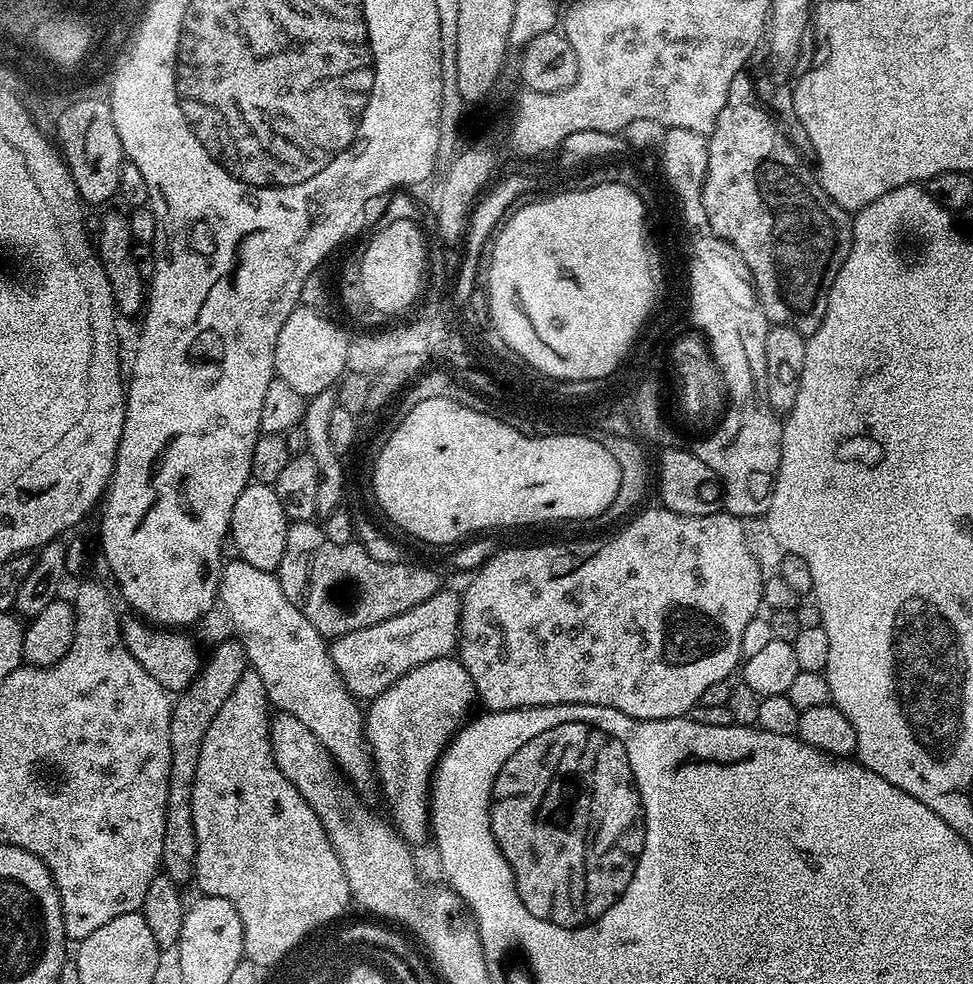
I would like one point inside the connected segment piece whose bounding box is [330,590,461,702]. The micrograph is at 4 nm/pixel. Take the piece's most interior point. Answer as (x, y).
(369, 660)

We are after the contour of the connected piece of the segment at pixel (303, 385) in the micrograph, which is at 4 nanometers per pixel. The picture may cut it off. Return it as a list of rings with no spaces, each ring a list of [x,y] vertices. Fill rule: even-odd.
[[[298,306],[290,318],[282,322],[282,330],[278,333],[278,346],[274,346],[276,376],[305,398],[317,396],[322,390],[332,388],[344,375],[349,367],[348,350],[349,337],[344,337],[338,325],[331,324],[317,309]]]

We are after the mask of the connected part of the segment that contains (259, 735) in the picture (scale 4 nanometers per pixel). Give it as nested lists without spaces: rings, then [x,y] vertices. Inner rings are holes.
[[[246,671],[230,698],[222,702],[222,710],[210,722],[210,730],[206,730],[192,791],[194,834],[198,838],[194,884],[203,895],[226,898],[238,910],[244,931],[244,955],[261,966],[278,963],[315,928],[338,919],[350,905],[342,862],[338,862],[338,854],[322,822],[318,822],[318,814],[314,814],[306,798],[298,794],[274,762],[269,723],[266,686],[262,686],[257,672]]]

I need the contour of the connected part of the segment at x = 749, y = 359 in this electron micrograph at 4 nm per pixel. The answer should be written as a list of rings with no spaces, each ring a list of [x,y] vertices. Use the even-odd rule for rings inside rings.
[[[715,234],[707,235],[708,236],[700,236],[697,240],[692,240],[690,244],[690,247],[696,252],[692,272],[693,304],[695,304],[695,312],[710,312],[710,334],[712,334],[710,340],[714,340],[714,344],[716,344],[712,354],[718,354],[716,361],[718,362],[720,372],[728,378],[726,383],[729,384],[729,389],[732,392],[733,403],[731,416],[728,416],[727,424],[724,424],[724,427],[720,429],[719,435],[695,445],[694,451],[698,458],[702,458],[702,462],[706,462],[706,466],[712,468],[718,480],[720,476],[721,481],[719,480],[719,483],[722,485],[722,504],[730,515],[737,518],[745,518],[744,516],[763,517],[765,513],[767,513],[770,502],[772,501],[772,488],[776,485],[776,472],[780,469],[780,459],[782,458],[782,434],[784,433],[781,417],[773,412],[767,399],[762,395],[761,378],[766,377],[766,338],[768,337],[770,322],[764,317],[764,309],[760,306],[760,298],[756,295],[756,289],[749,277],[748,267],[742,256],[738,254],[733,255],[734,249],[730,242],[726,242],[723,238]]]

